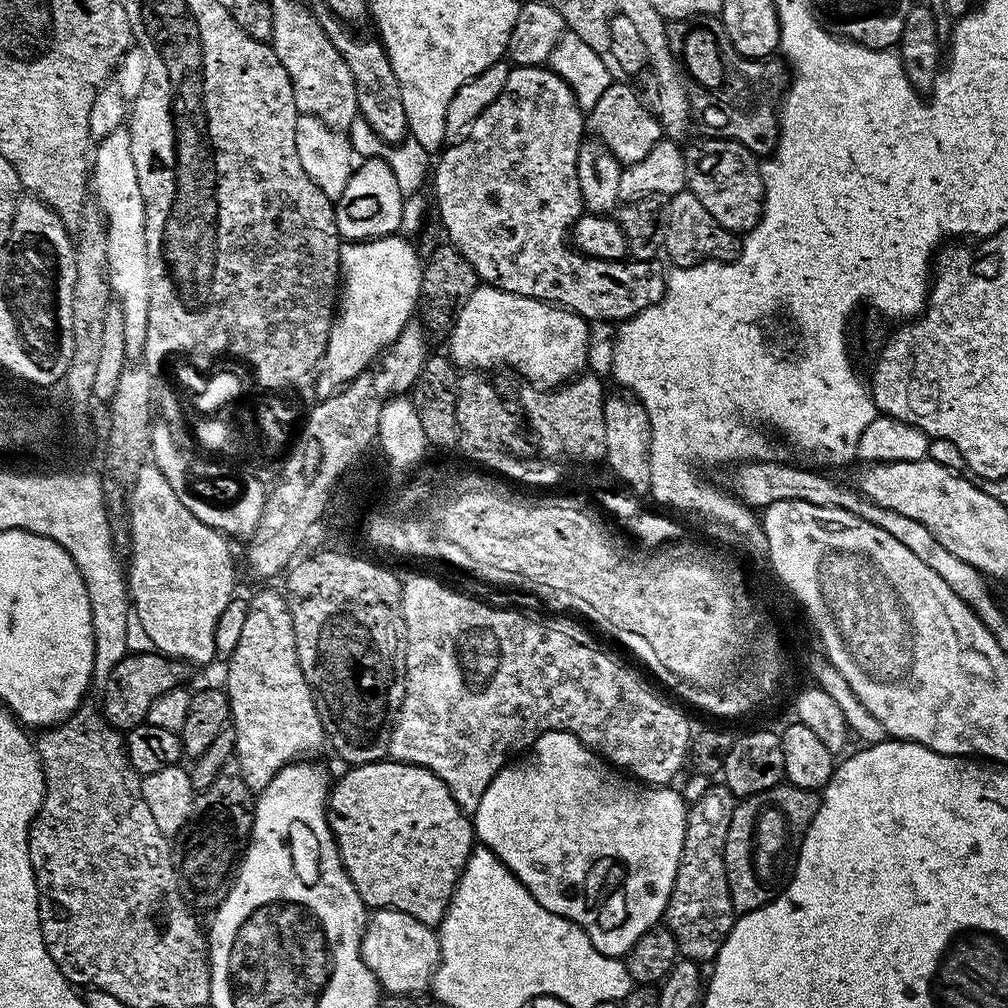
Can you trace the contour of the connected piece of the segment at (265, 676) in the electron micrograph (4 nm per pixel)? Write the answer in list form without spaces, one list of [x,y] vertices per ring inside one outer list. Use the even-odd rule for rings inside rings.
[[[264,588],[251,596],[242,633],[225,668],[230,722],[236,730],[236,768],[247,788],[259,794],[285,765],[299,757],[305,742],[310,750],[326,742],[312,688],[298,662],[293,614],[281,591]]]

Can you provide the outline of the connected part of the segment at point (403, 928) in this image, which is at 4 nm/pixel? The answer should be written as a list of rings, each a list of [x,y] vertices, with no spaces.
[[[382,908],[368,917],[360,953],[385,993],[415,996],[429,991],[440,959],[440,942],[437,933],[429,925],[418,922],[418,918],[396,908]]]

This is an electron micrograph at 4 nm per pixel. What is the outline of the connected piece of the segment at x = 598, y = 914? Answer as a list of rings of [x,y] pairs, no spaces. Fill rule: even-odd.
[[[544,732],[527,749],[519,758],[513,759],[506,765],[503,770],[492,779],[490,786],[486,786],[486,794],[482,794],[482,802],[478,802],[478,810],[474,814],[474,831],[476,839],[485,848],[489,848],[496,857],[498,857],[514,875],[523,882],[526,890],[530,890],[530,894],[539,904],[546,910],[550,910],[554,914],[558,914],[562,918],[566,918],[571,924],[576,924],[588,937],[590,942],[602,954],[623,958],[627,956],[628,951],[634,946],[634,942],[638,942],[638,938],[642,938],[642,934],[646,934],[646,930],[657,927],[661,923],[664,911],[668,909],[668,899],[672,893],[672,887],[676,881],[678,874],[678,862],[682,858],[682,850],[684,849],[684,839],[686,838],[686,818],[688,817],[689,805],[686,803],[683,795],[679,791],[675,792],[672,786],[645,786],[639,782],[633,782],[631,779],[625,778],[619,771],[613,770],[601,757],[597,756],[591,748],[587,748],[583,742],[574,734],[569,732]]]

